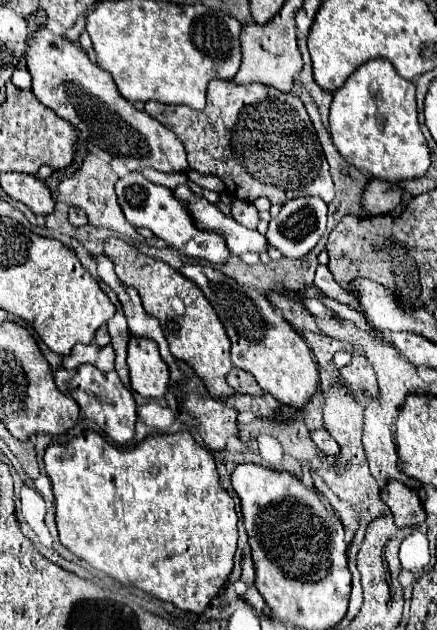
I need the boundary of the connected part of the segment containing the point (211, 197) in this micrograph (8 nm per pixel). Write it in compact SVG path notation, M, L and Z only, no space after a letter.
M188 180L187 184L193 192L195 192L197 195L207 199L209 202L211 202L213 204L216 204L219 202L219 194L217 192L200 188L199 186L197 186L197 184L192 182L191 180Z

